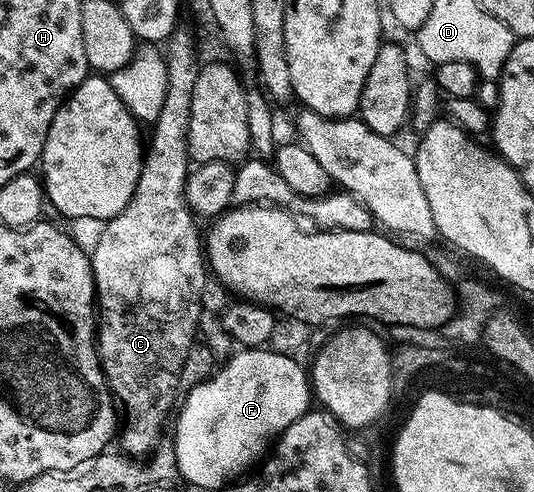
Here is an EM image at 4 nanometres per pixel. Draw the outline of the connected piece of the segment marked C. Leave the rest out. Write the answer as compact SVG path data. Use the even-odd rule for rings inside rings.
M184 24L177 25L175 32L163 43L162 53L168 73L166 100L162 104L162 112L158 112L158 120L151 123L152 139L146 142L144 162L140 165L140 179L134 188L134 196L130 196L126 208L122 208L118 216L103 223L104 231L97 236L96 247L90 250L98 307L96 353L100 355L100 368L104 372L111 397L122 411L122 425L118 430L119 449L137 460L155 451L162 440L163 434L160 433L164 430L164 421L168 413L170 418L177 405L176 390L181 389L182 364L186 356L193 353L192 341L200 326L200 293L206 279L202 234L196 231L197 219L184 198L190 173L190 100L194 100L194 84L198 84L202 59L196 55L196 42Z

